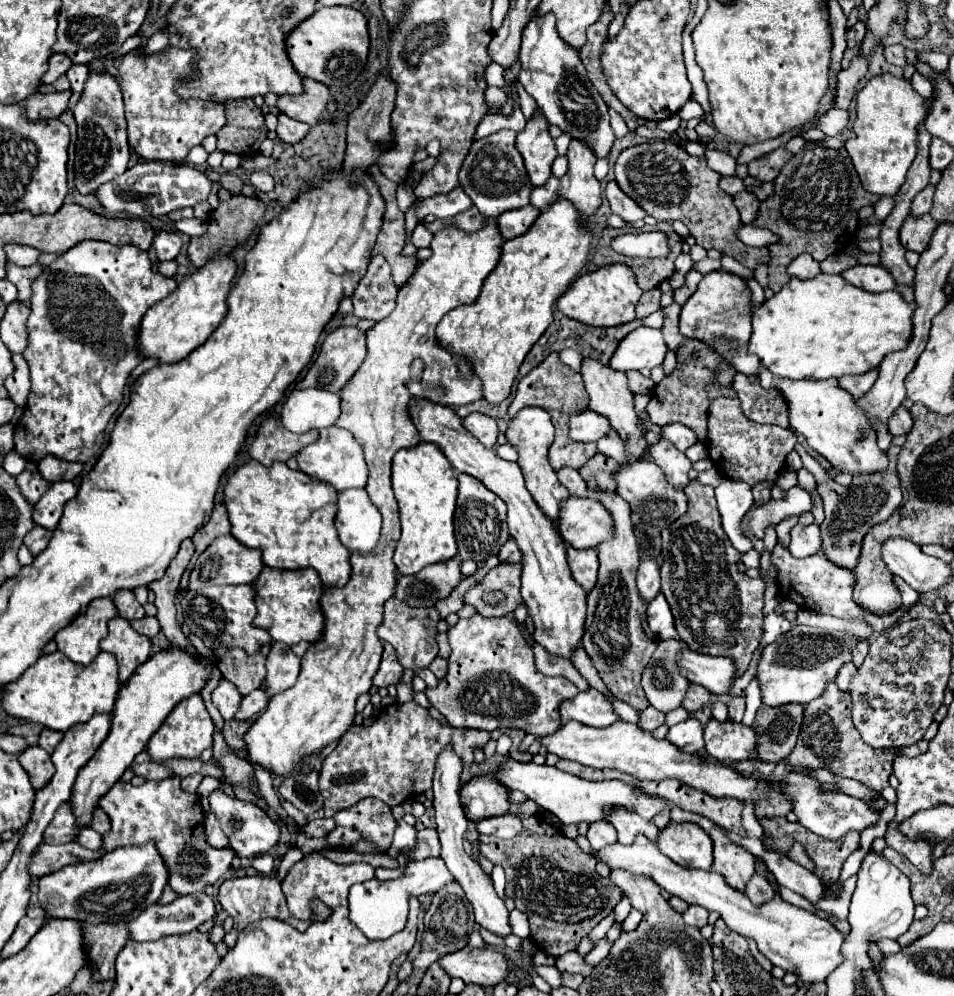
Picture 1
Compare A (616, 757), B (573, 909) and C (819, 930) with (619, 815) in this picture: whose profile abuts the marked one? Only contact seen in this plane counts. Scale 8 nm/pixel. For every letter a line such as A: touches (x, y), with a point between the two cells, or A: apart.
A: apart
B: apart
C: touches (635, 839)

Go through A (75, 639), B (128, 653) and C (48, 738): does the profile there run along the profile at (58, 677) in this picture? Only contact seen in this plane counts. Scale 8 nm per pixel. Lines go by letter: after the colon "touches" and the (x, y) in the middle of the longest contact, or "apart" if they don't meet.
A: touches (76, 662)
B: touches (116, 664)
C: touches (53, 730)

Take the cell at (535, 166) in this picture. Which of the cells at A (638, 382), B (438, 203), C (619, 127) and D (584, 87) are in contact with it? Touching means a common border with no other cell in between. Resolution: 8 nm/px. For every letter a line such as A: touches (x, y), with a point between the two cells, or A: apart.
A: apart
B: apart
C: apart
D: touches (544, 116)

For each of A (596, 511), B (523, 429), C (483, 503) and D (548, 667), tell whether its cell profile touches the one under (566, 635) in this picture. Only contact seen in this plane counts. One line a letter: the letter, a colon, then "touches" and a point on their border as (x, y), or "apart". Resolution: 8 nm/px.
A: touches (559, 534)
B: touches (531, 495)
C: touches (493, 494)
D: touches (551, 653)

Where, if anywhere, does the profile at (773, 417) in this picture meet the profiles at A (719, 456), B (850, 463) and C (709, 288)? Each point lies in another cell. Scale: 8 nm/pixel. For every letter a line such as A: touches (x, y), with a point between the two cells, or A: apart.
A: touches (757, 421)
B: touches (786, 405)
C: touches (747, 376)

